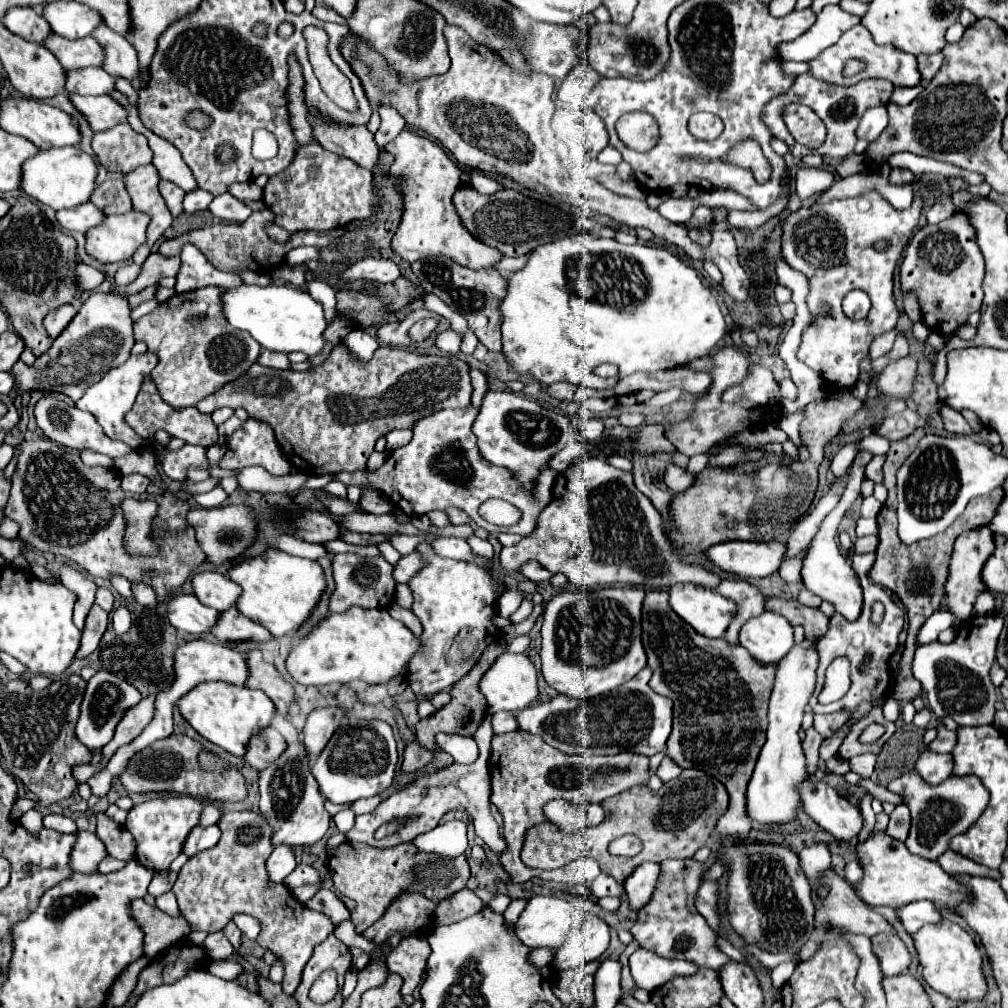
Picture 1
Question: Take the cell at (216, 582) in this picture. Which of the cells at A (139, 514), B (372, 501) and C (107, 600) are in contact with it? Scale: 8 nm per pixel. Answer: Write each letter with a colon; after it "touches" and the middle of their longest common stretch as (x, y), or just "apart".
A: apart
B: apart
C: apart

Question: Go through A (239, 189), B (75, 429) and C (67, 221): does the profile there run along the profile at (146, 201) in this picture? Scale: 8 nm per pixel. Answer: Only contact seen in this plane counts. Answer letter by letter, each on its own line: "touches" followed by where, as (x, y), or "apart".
A: apart
B: apart
C: apart

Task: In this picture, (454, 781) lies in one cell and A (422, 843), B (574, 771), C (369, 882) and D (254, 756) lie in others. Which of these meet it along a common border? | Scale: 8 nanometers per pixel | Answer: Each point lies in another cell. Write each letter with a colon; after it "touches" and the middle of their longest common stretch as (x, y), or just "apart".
A: touches (425, 831)
B: touches (489, 770)
C: touches (376, 847)
D: apart

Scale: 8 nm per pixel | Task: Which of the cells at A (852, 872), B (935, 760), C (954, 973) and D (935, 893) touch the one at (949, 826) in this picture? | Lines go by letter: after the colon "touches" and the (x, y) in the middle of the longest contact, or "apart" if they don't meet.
A: apart
B: touches (930, 783)
C: apart
D: touches (918, 854)

